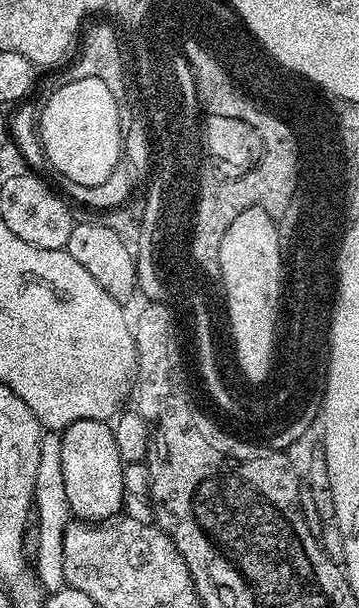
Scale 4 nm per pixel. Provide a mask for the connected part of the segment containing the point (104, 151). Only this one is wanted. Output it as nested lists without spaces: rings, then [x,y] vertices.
[[[70,78],[41,111],[39,134],[48,166],[58,171],[60,178],[70,178],[79,185],[100,185],[121,163],[122,127],[115,97],[101,79]]]

